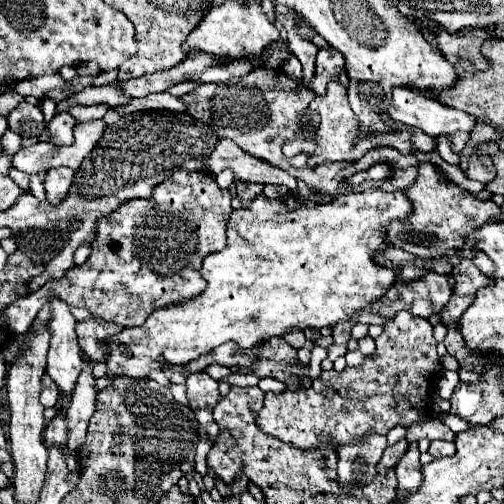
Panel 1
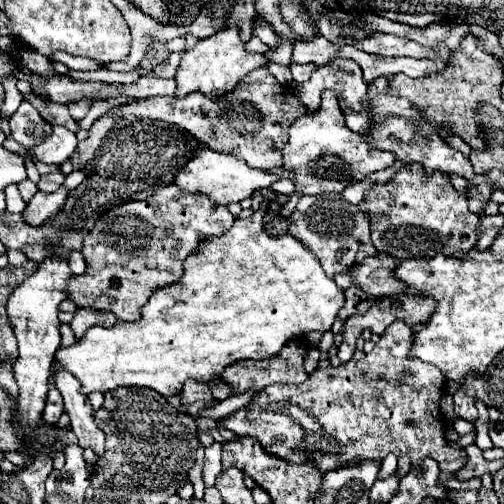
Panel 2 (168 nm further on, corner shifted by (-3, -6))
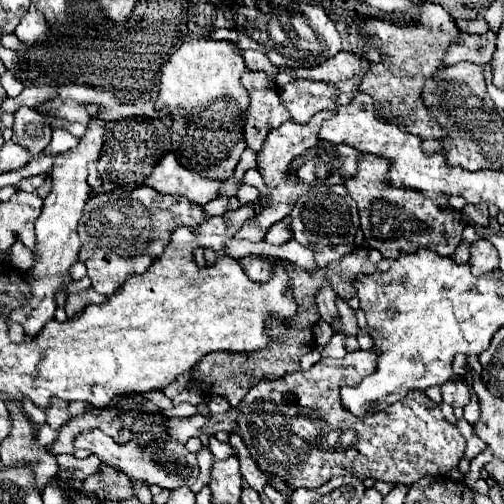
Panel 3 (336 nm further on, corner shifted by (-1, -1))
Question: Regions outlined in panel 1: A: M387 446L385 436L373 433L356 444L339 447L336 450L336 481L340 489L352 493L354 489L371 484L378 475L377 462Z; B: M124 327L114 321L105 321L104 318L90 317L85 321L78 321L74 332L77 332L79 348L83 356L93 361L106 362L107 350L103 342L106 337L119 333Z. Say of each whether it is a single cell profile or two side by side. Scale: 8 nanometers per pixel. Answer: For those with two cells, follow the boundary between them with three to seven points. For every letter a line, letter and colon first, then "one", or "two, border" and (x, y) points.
A: one
B: one

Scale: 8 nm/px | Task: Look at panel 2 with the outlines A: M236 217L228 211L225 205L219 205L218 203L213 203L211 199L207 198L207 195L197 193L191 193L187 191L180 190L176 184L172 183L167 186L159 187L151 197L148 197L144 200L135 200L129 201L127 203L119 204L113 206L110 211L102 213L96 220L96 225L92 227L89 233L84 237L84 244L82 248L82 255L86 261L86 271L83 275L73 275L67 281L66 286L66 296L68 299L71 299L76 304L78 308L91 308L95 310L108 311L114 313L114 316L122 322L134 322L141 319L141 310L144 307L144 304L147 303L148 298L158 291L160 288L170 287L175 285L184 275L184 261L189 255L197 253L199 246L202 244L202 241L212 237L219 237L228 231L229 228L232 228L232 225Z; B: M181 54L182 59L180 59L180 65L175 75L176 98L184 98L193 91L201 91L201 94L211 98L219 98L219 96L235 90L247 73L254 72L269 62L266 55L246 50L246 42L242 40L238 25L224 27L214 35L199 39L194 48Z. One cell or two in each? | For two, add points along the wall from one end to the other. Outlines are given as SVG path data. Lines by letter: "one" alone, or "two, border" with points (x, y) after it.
A: one
B: one

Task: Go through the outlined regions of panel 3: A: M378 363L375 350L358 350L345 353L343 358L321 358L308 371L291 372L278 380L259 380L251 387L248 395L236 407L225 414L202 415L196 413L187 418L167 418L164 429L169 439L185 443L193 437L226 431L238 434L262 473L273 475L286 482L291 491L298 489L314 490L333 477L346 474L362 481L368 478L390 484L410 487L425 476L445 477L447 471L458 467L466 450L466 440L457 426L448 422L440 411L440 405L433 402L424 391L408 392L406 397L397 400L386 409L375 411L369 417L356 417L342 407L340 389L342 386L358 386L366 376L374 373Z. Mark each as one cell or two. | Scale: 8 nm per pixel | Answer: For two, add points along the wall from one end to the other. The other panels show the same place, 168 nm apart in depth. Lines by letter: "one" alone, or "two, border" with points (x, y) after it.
A: one

